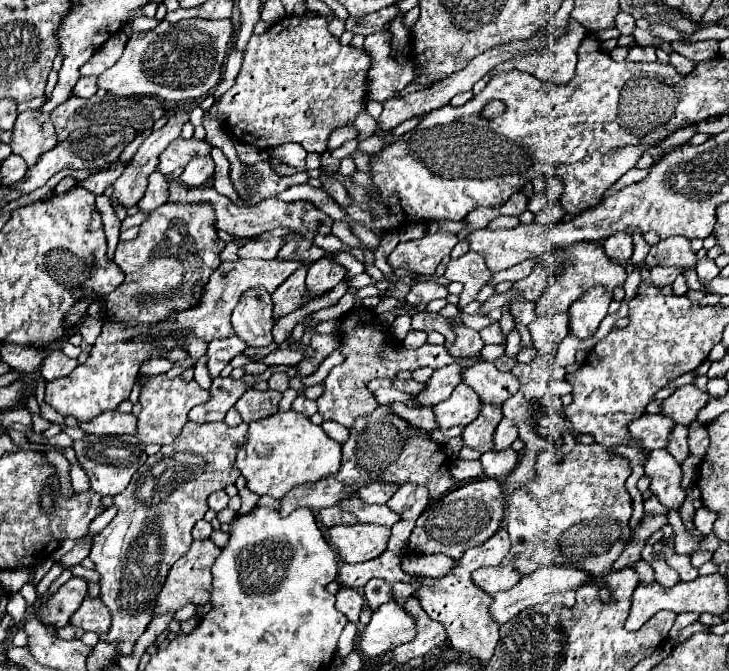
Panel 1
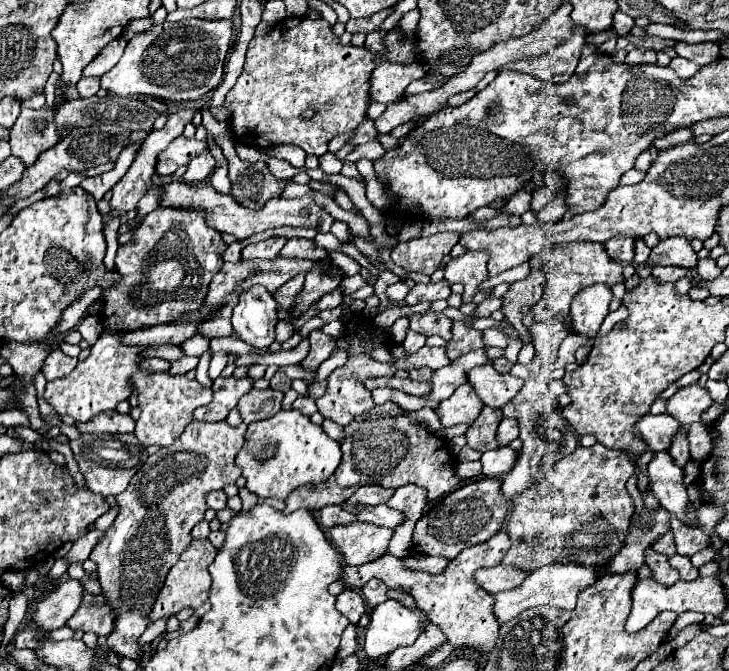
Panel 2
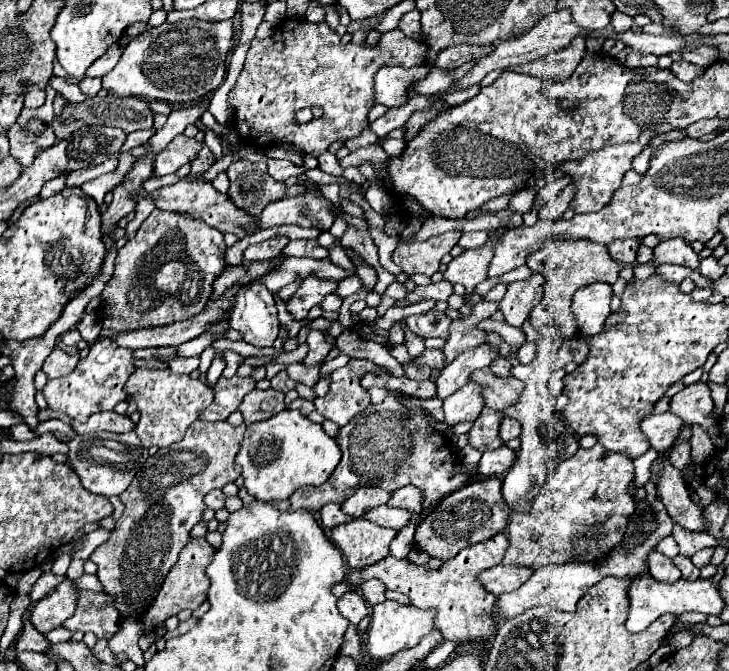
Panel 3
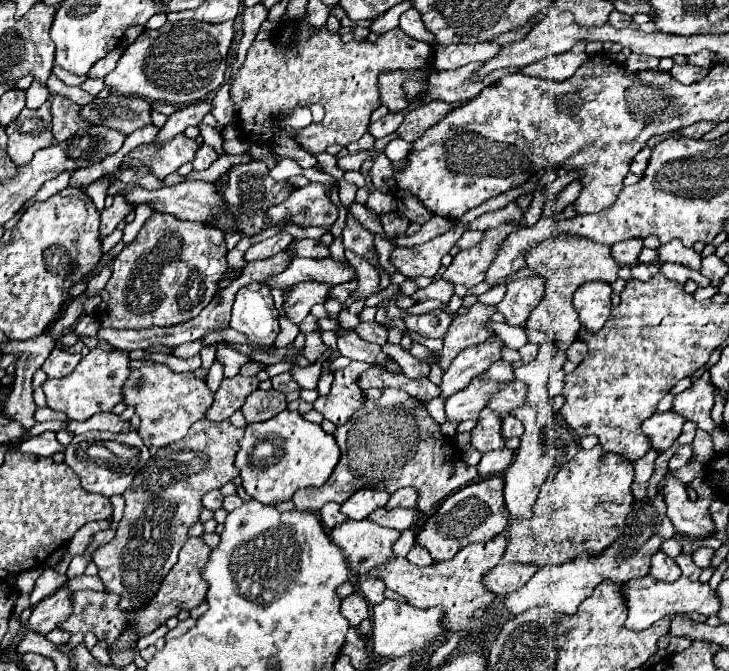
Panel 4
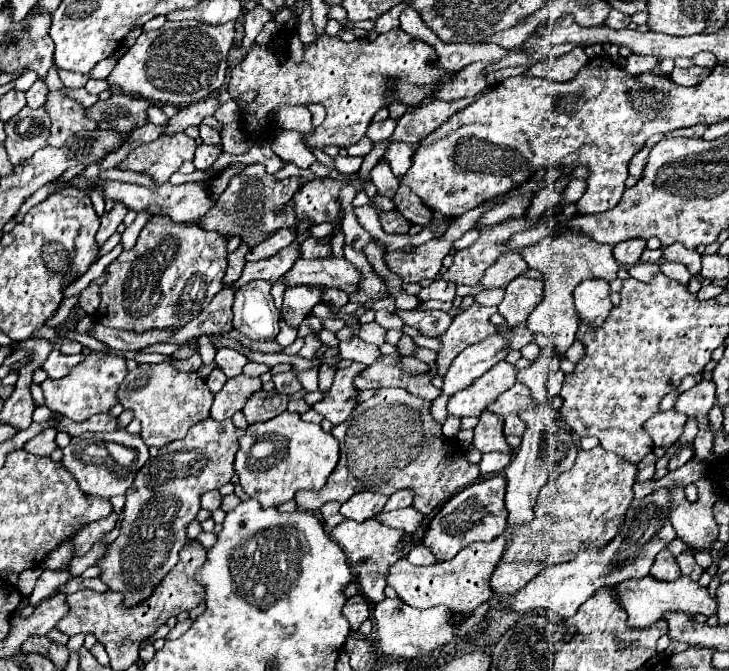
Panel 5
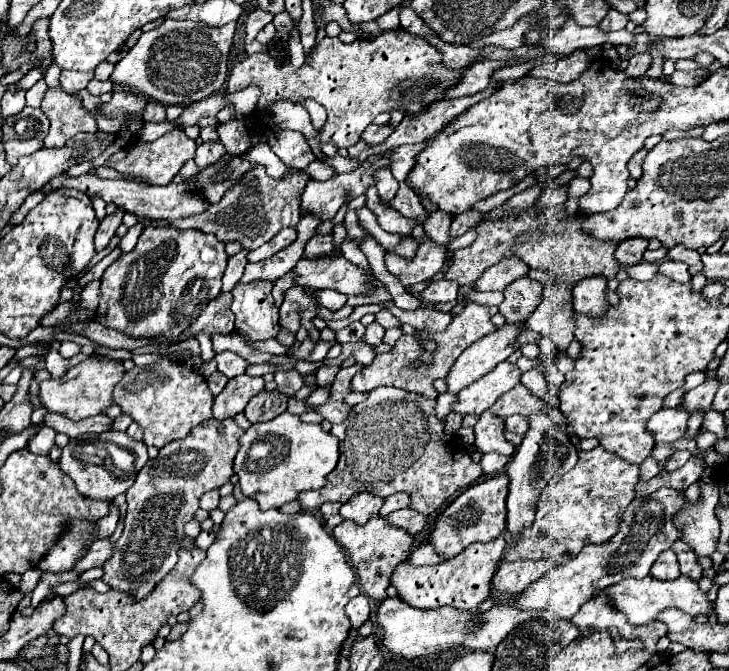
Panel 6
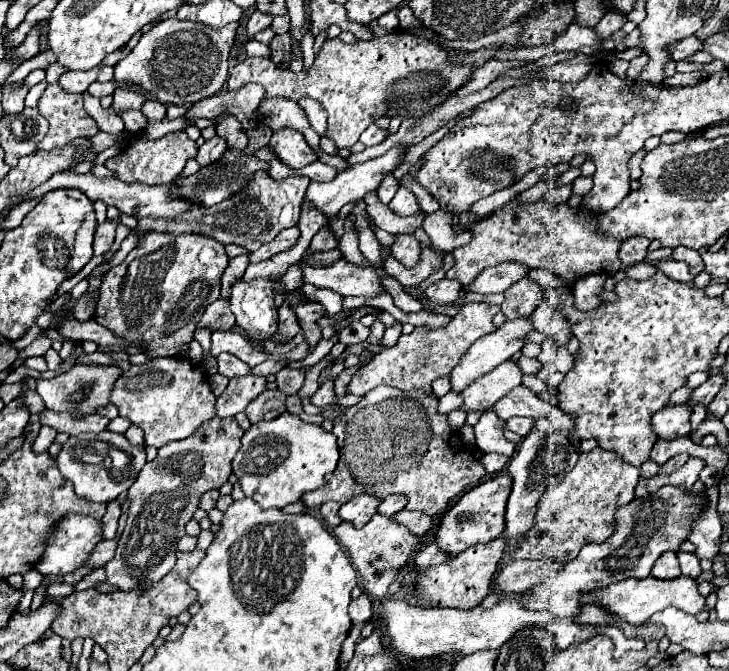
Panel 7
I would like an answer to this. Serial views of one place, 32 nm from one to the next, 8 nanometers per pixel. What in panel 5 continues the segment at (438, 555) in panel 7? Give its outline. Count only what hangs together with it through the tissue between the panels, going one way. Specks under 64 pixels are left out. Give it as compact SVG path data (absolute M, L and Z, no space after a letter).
M414 544L406 558L410 560L410 564L416 564L416 566L426 566L426 564L434 564L436 562L436 558L432 558L430 548L426 548L424 544Z

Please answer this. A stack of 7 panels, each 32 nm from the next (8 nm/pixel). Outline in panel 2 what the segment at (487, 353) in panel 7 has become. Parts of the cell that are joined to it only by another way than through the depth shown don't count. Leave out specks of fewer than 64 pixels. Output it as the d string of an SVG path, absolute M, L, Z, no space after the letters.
M476 350L476 352L470 352L470 354L464 354L460 356L458 360L454 360L452 364L436 370L432 374L432 390L422 396L424 400L432 400L432 402L442 402L446 400L448 396L452 396L452 392L466 382L466 372L474 366L480 366L480 364L486 364L488 358L484 354L484 350Z

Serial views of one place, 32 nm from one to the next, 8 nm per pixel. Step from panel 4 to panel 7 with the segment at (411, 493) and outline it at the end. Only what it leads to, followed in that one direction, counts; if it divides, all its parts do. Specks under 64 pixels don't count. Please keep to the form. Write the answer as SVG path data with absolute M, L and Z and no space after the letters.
M392 494L392 496L388 496L388 498L382 500L382 504L380 504L380 508L378 508L378 514L392 516L394 512L404 510L406 504L408 504L408 500L406 500L404 494Z

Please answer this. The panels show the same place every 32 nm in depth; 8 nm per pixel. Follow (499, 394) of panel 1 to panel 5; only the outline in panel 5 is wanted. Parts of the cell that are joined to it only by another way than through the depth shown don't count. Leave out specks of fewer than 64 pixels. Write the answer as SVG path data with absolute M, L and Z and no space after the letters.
M516 382L512 388L508 388L506 392L502 392L490 406L488 410L500 414L500 416L508 416L512 412L524 410L524 408L532 408L532 400L528 396L528 388L520 382Z

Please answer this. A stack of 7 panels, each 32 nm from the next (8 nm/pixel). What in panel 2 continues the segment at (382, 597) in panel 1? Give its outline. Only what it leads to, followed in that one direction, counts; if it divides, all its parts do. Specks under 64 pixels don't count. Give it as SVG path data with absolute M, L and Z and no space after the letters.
M372 579L362 587L364 598L366 598L370 608L376 608L378 604L386 602L388 600L388 590L389 587L378 579Z

